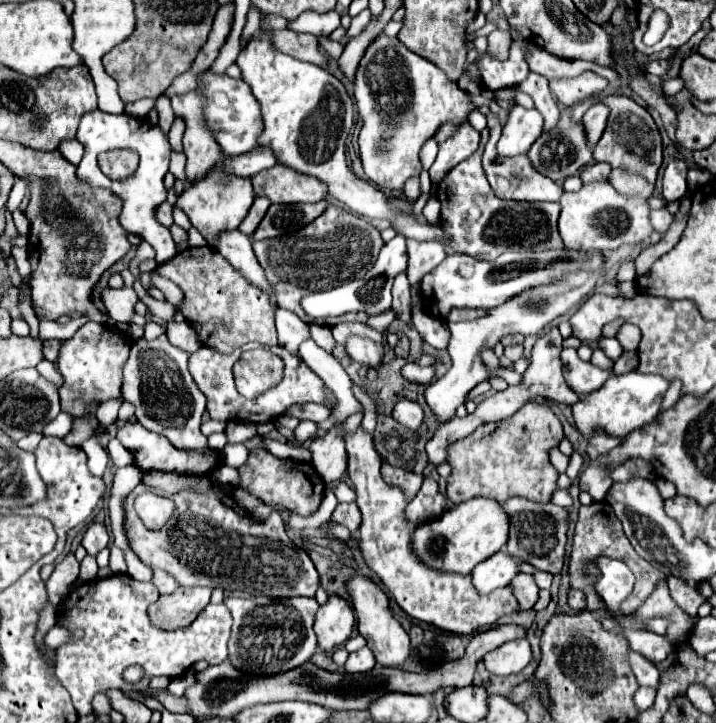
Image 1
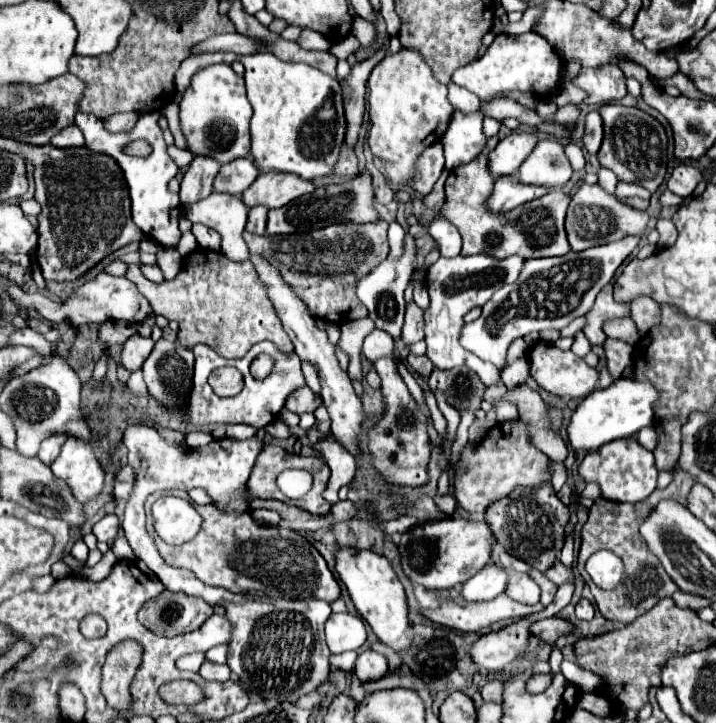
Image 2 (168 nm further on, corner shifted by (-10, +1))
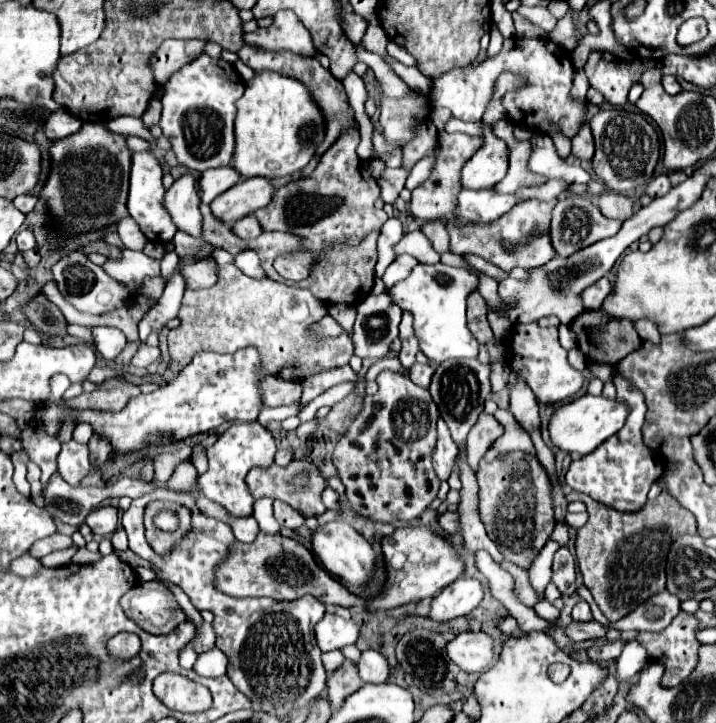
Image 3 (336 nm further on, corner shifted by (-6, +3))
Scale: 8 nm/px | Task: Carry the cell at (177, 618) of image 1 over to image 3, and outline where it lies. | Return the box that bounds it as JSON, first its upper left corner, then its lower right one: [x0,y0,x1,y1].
[120,581,188,635]

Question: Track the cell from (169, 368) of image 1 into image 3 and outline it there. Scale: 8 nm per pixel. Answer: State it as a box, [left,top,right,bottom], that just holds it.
[192,445,208,473]

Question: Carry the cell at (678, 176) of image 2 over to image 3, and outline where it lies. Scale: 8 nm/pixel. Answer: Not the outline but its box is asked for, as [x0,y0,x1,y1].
[646,173,672,197]

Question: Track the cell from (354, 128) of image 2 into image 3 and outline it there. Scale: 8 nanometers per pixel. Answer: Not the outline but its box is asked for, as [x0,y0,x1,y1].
[256,129,388,281]

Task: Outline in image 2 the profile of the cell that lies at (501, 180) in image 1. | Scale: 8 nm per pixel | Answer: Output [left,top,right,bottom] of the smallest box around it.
[486,177,548,213]

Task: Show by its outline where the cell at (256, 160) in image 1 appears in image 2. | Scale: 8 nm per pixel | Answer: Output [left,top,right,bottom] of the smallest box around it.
[214,159,258,195]

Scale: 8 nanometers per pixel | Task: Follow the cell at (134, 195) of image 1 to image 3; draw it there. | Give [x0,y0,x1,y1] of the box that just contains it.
[128,149,176,243]

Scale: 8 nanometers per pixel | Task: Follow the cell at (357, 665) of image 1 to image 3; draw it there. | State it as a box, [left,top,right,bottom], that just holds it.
[358,649,390,683]

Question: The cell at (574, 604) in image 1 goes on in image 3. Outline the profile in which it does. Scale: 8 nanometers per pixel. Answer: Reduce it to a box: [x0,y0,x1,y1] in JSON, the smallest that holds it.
[572,599,592,621]

